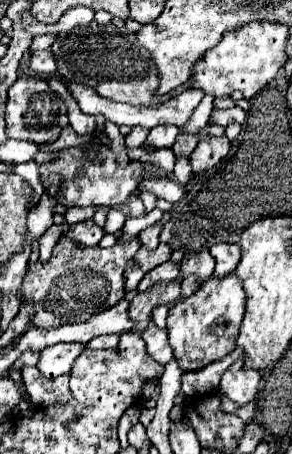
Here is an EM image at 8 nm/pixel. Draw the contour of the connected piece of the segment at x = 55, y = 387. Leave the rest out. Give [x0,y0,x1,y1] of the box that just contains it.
[21,366,71,406]

